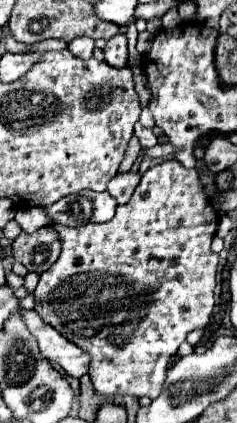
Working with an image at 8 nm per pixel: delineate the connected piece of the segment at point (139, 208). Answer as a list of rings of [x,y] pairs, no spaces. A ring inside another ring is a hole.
[[[176,159],[150,167],[132,199],[120,205],[116,217],[108,223],[66,227],[55,223],[40,207],[16,211],[16,221],[23,231],[33,233],[50,225],[60,235],[62,253],[58,261],[40,275],[40,283],[34,291],[34,311],[46,325],[52,325],[60,335],[92,355],[88,375],[100,395],[148,395],[156,399],[162,391],[168,363],[180,343],[190,331],[208,325],[214,309],[218,267],[218,255],[210,249],[210,243],[218,219],[216,209],[204,195],[198,171],[182,167]]]

